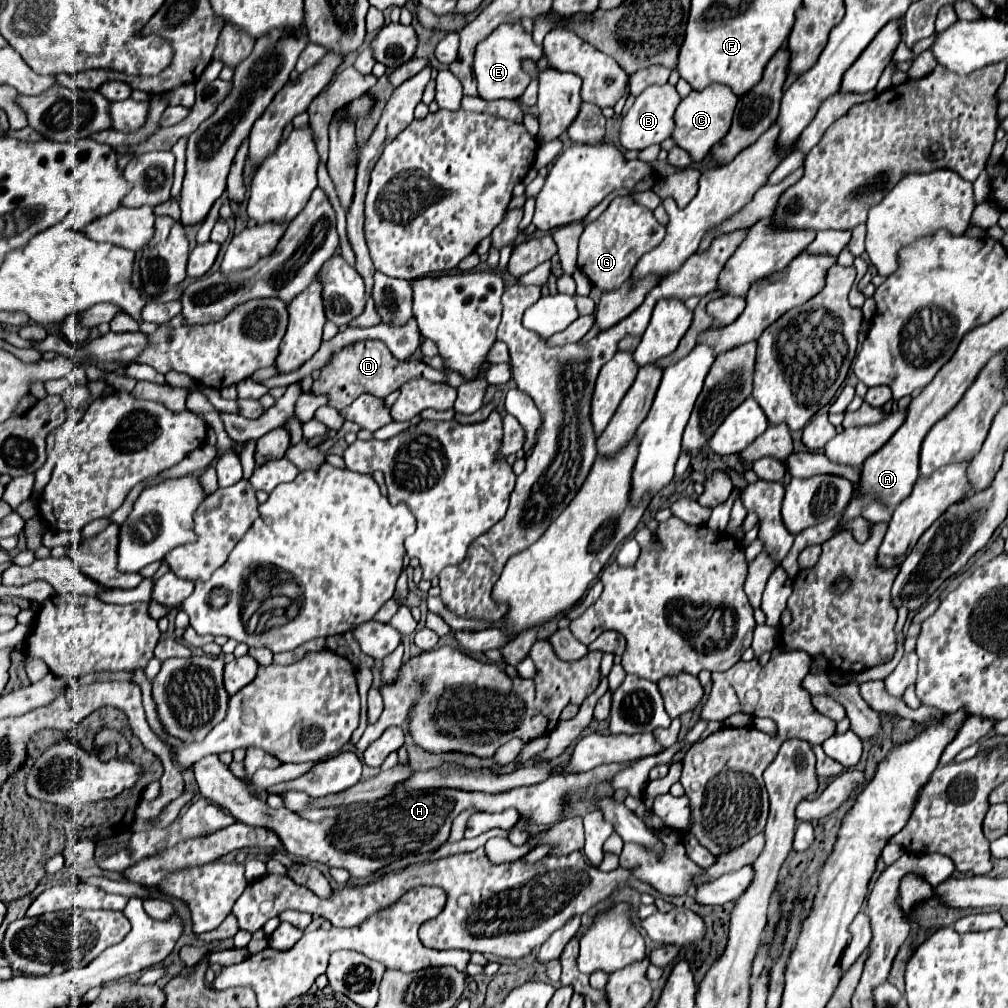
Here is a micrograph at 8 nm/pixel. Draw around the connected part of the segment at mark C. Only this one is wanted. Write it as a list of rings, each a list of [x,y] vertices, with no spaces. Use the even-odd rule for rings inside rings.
[[[712,84],[700,92],[696,90],[690,92],[686,98],[682,98],[674,114],[676,128],[672,132],[672,138],[676,140],[676,146],[690,152],[694,162],[702,160],[708,154],[708,150],[728,132],[736,102],[738,96],[734,96],[732,90],[728,90],[728,86],[720,86],[720,84]]]

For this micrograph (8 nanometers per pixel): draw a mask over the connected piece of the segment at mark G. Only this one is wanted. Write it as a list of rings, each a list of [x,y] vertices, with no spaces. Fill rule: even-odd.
[[[616,196],[610,206],[600,214],[598,220],[588,224],[580,236],[578,268],[590,278],[590,282],[608,292],[618,290],[630,276],[636,260],[654,250],[666,234],[666,228],[652,216],[652,210],[632,202],[630,198]]]

